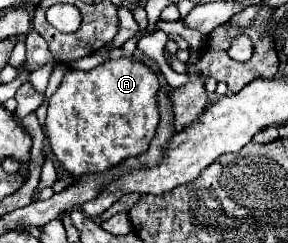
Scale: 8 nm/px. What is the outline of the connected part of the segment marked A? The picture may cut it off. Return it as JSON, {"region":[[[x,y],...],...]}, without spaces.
{"region":[[[136,39],[124,43],[124,55],[118,59],[106,59],[102,65],[92,71],[66,71],[60,87],[48,101],[48,113],[44,121],[44,133],[50,141],[52,153],[62,163],[62,167],[72,175],[90,175],[104,173],[128,157],[136,157],[148,151],[148,145],[160,123],[158,115],[158,89],[160,81],[156,73],[142,61],[136,61],[134,55]]]}

